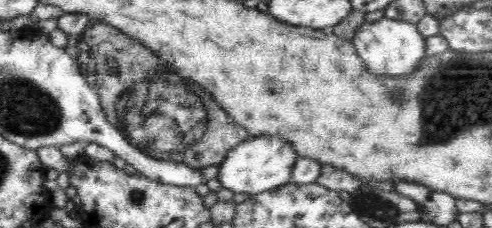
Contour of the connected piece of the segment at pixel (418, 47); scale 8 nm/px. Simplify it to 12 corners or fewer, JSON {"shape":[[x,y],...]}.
{"shape":[[387,16],[350,40],[369,72],[409,75],[427,58],[415,24]]}

